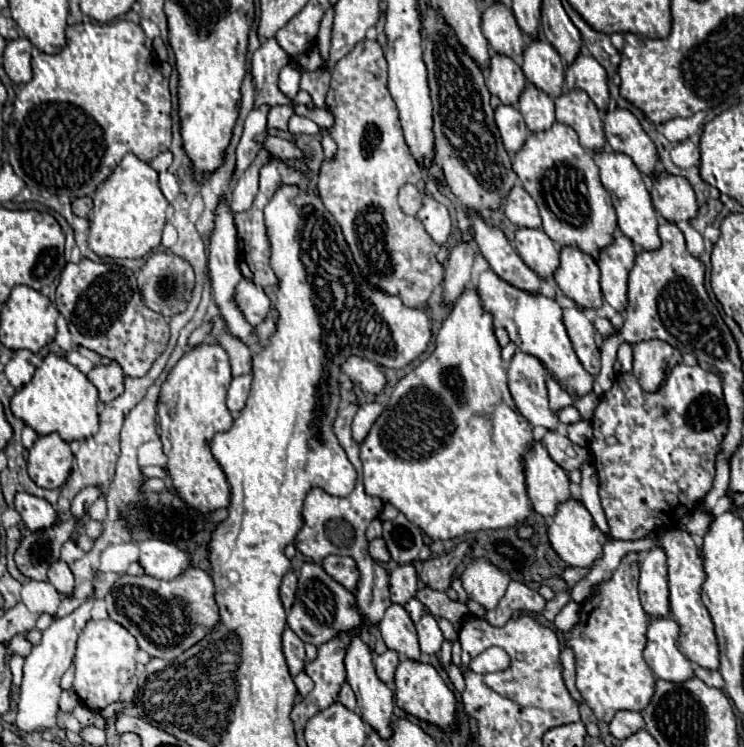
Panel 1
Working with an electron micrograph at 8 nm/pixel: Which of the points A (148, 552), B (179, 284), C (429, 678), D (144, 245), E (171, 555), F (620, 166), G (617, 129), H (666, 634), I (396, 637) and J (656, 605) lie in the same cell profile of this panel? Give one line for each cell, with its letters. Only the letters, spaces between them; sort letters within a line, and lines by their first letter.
A E
B
C
D
F
G
H
I
J

